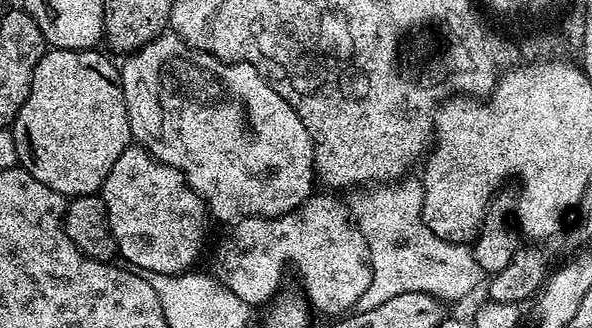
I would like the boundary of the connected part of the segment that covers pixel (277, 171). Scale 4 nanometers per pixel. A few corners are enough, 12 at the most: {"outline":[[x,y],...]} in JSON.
{"outline":[[156,36],[124,57],[133,140],[208,215],[282,216],[313,143],[250,64]]}

